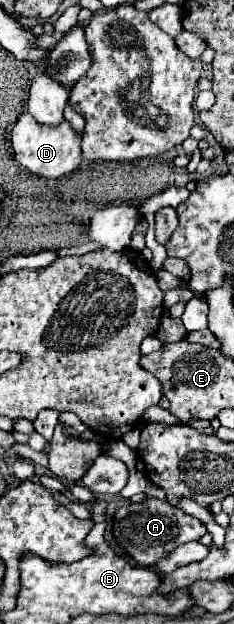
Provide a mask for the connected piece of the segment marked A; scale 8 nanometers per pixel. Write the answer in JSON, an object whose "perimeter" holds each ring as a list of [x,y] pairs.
{"perimeter":[[[147,498],[139,504],[125,504],[117,508],[113,516],[113,536],[117,544],[139,566],[155,566],[157,560],[167,558],[167,554],[171,554],[177,546],[187,544],[191,540],[199,540],[205,532],[207,528],[199,518],[187,516],[169,502],[161,502],[155,498]]]}

